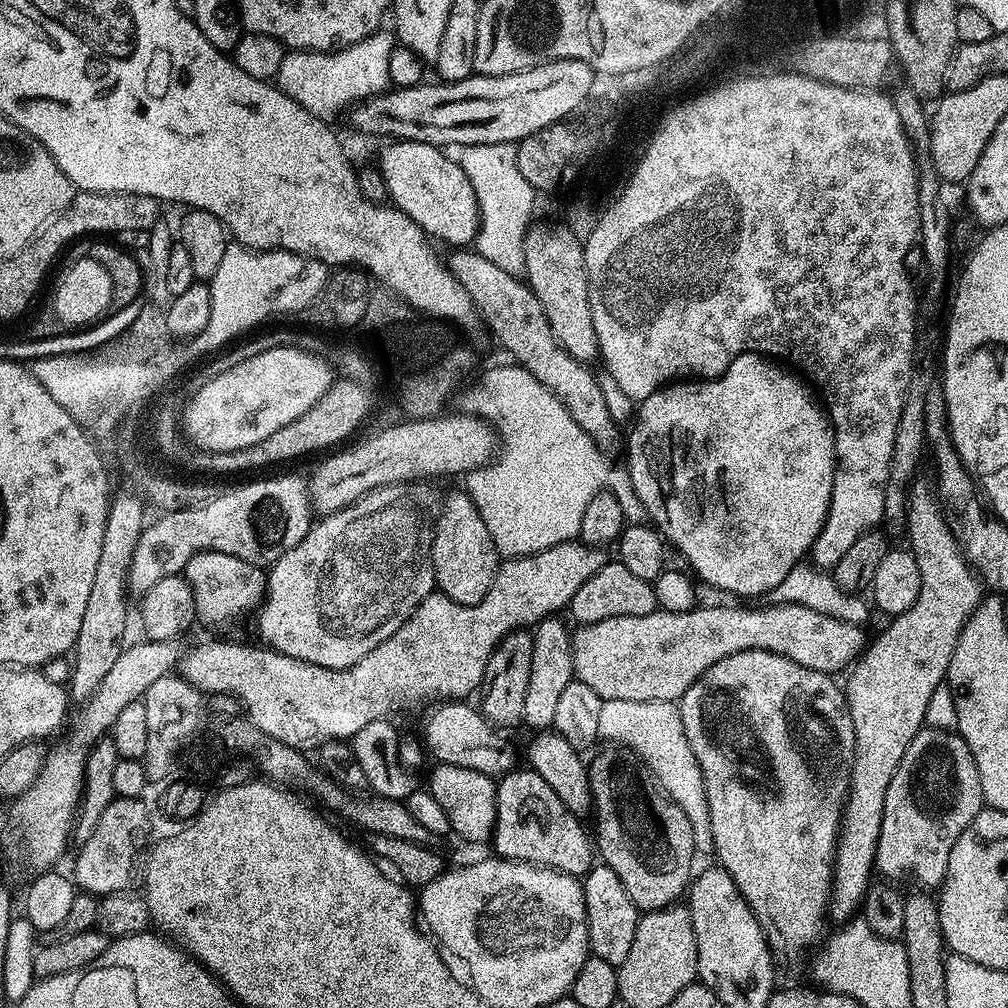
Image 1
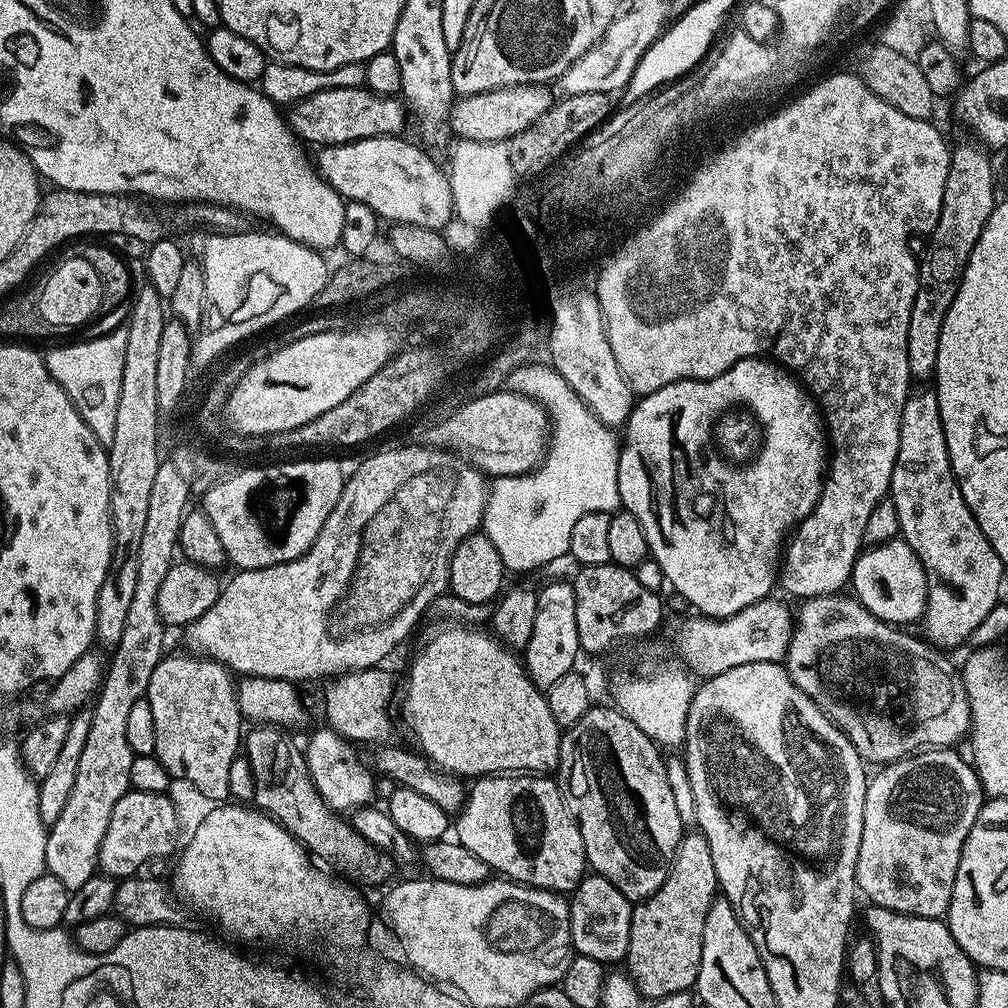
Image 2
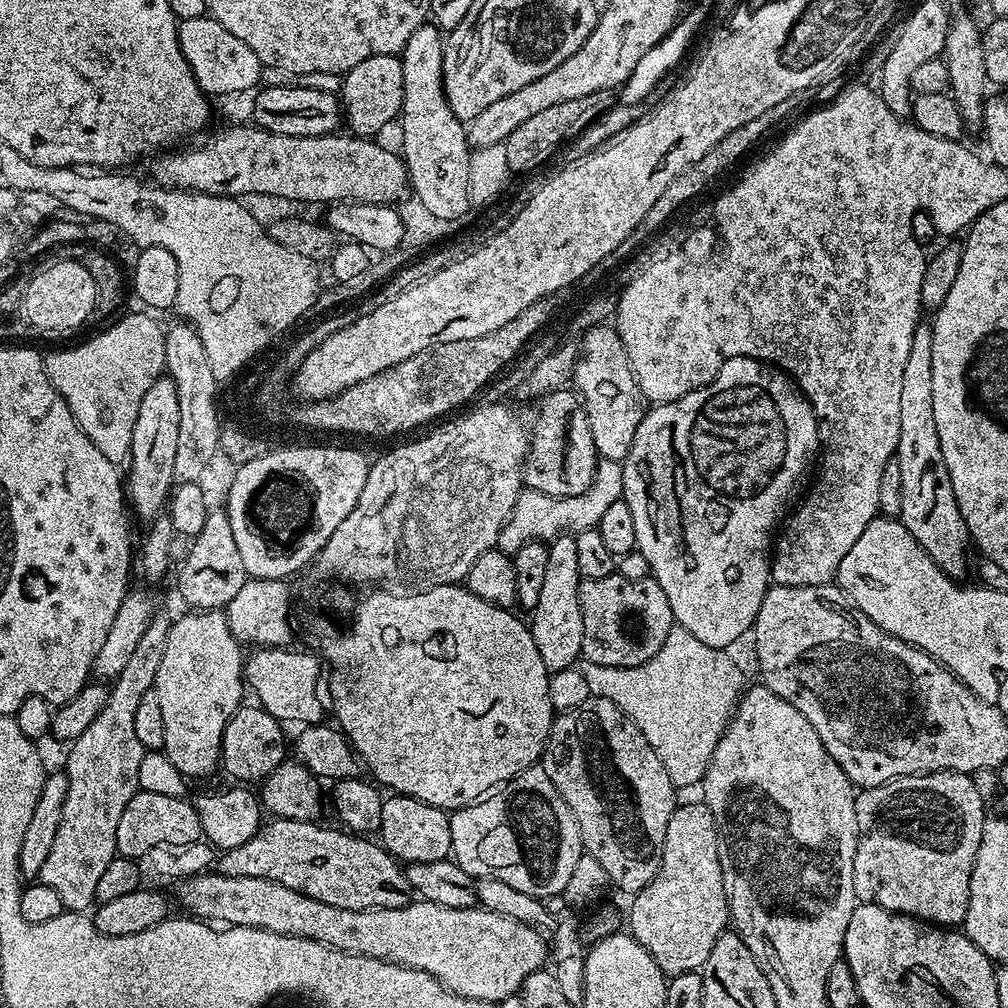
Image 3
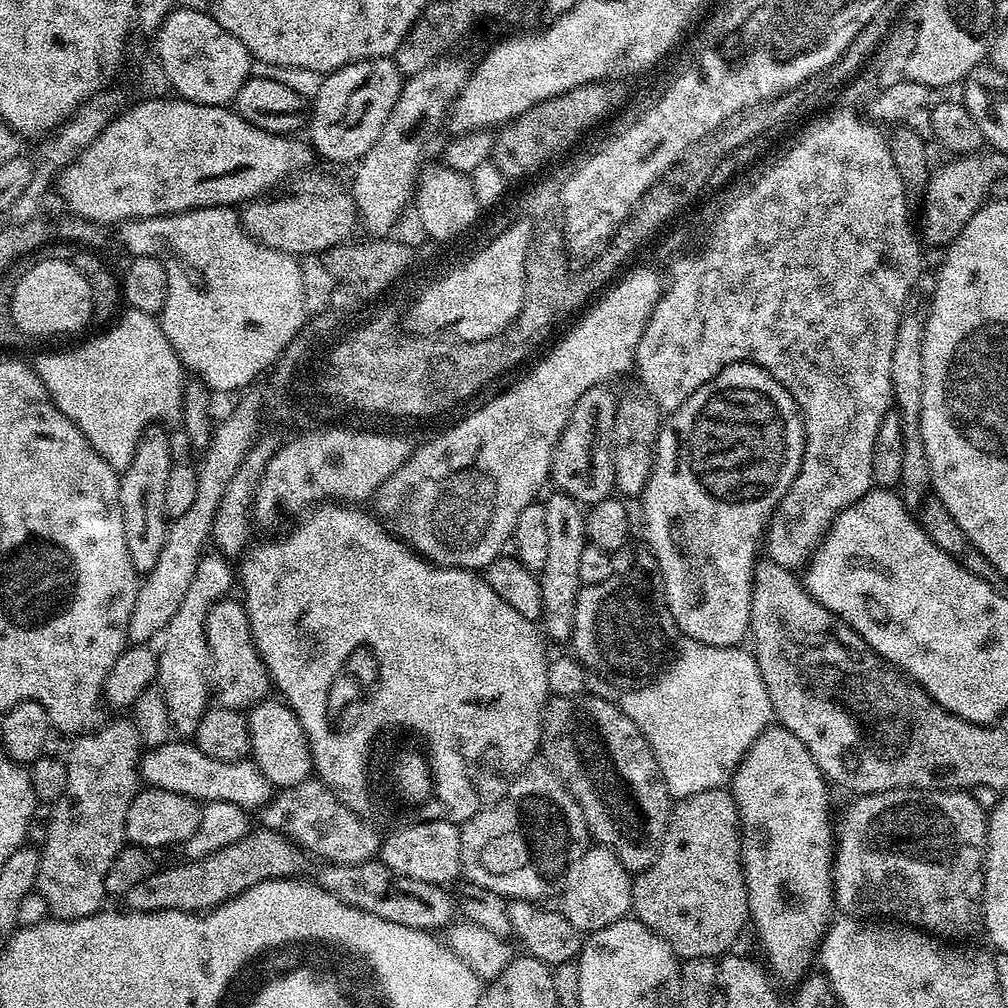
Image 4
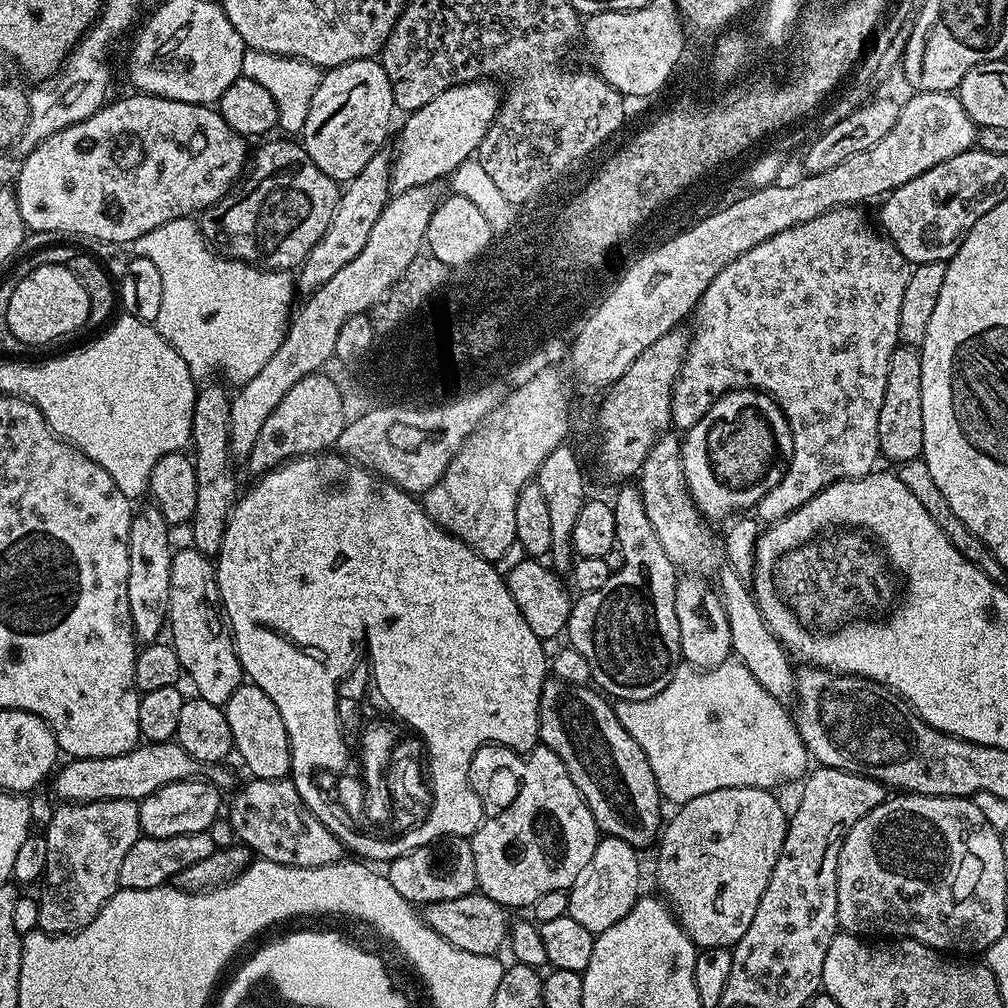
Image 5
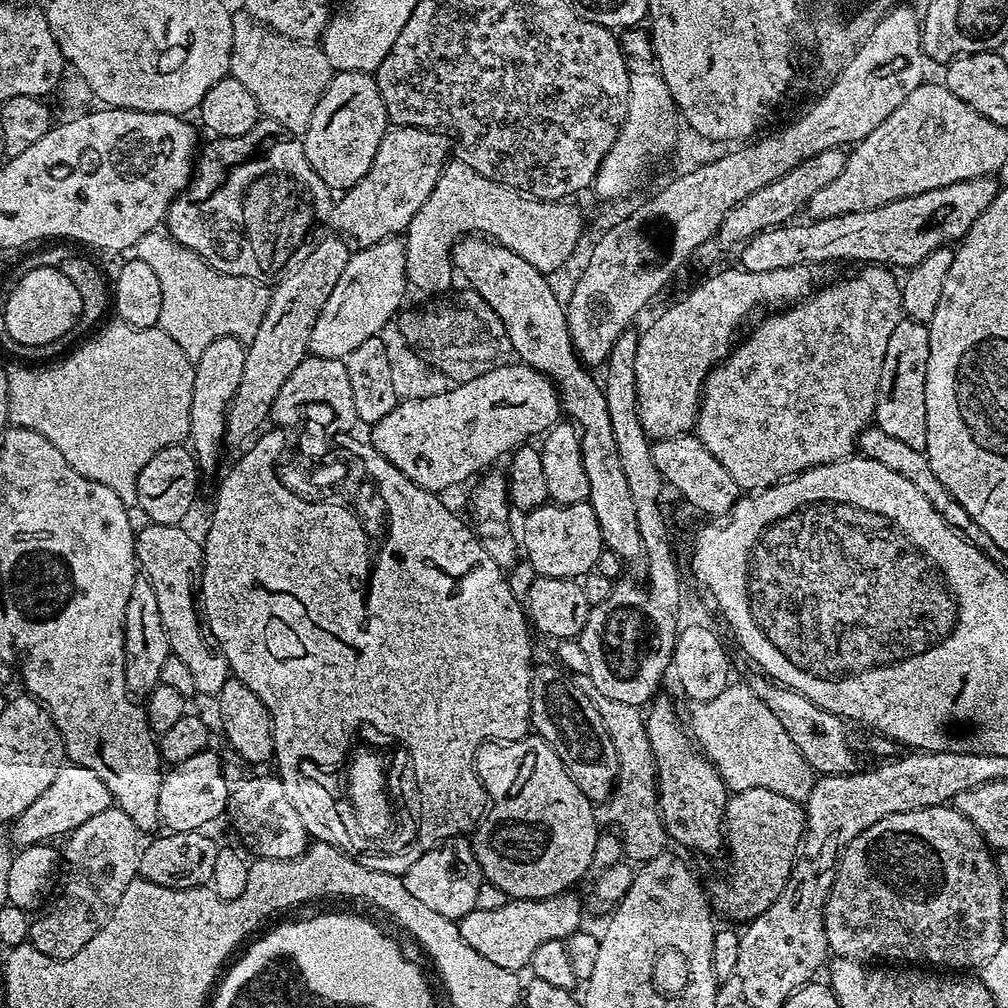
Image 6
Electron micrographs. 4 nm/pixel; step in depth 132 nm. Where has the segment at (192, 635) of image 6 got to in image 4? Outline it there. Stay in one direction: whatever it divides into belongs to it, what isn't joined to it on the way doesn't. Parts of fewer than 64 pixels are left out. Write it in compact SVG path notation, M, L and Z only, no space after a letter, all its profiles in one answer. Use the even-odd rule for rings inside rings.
M232 599L219 600L206 618L210 650L210 688L219 707L247 710L269 699L274 685L262 662L260 651L256 649L248 612L239 599Z

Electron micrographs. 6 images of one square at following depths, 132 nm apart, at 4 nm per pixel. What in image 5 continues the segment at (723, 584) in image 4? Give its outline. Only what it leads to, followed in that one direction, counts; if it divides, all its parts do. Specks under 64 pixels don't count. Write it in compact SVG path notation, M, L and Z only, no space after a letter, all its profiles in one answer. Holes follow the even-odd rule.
M735 388L733 392L723 392L715 397L712 405L683 433L680 445L684 477L696 509L703 514L705 520L715 522L727 521L729 518L755 509L760 501L788 470L788 457L792 454L792 431L788 419L782 409L766 392L758 392L755 388ZM688 574L676 586L680 655L685 665L701 670L718 666L733 655L730 622L726 622L724 602L719 591L713 585L711 588L704 580L703 575Z

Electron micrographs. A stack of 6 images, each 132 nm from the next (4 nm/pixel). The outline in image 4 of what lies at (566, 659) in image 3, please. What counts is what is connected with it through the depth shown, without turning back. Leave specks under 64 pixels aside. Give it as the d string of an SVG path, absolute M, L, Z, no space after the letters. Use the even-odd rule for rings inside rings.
M553 491L551 495L549 500L543 501L548 527L548 556L546 566L538 573L542 590L542 632L549 641L568 642L572 639L576 599L582 587L578 566L581 565L582 552L586 545L584 531L586 512L579 500L570 498L564 492Z

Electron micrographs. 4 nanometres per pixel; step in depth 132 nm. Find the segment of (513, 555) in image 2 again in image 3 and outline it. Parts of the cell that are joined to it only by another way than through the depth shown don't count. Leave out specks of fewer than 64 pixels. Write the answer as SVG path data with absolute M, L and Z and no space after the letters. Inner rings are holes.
M601 459L597 463L591 488L577 496L547 496L531 490L521 491L510 518L500 532L499 551L511 554L522 546L526 546L526 542L531 540L551 542L557 536L577 534L586 531L588 528L596 528L602 514L606 514L606 509L612 503L618 502L624 495L623 469L623 463L619 460Z

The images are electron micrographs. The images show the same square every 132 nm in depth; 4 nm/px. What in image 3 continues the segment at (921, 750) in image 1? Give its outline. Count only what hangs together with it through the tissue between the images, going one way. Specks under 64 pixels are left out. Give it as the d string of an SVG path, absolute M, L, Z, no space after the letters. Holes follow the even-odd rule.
M967 772L900 776L857 791L857 901L915 916L932 926L963 925L970 898L970 874L982 842L985 815L986 801L974 790Z

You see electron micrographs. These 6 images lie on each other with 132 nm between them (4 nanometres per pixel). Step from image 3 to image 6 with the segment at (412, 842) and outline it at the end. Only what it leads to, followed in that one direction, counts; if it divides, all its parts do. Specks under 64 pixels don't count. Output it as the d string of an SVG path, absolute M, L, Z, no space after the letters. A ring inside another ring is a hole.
M450 836L426 850L426 854L422 854L422 858L418 858L410 870L403 872L402 879L410 895L418 898L418 902L424 903L429 910L442 914L442 918L459 922L481 903L482 877L478 858L472 849L471 839L464 836Z

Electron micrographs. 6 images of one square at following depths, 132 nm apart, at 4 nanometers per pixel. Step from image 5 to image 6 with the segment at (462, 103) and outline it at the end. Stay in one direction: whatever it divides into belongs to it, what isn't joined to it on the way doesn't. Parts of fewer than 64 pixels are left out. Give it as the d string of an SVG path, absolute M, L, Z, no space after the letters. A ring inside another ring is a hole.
M389 127L378 146L378 154L374 154L370 170L341 195L344 196L341 200L339 197L333 203L330 224L341 232L337 233L360 248L370 248L407 233L449 159L450 140L444 136L447 135L431 128Z

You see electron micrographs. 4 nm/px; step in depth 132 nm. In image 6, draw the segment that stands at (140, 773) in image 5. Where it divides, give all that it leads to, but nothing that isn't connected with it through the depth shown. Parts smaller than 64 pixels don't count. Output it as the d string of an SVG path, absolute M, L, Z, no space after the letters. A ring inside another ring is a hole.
M71 762L65 763L64 767L58 770L54 777L54 782L22 810L22 814L16 820L11 821L10 840L13 845L27 846L29 844L43 844L55 841L55 836L59 838L67 837L82 822L94 818L94 814L102 814L102 810L113 807L114 801L110 790L106 790L106 784L94 770L86 770L86 766L78 766Z

